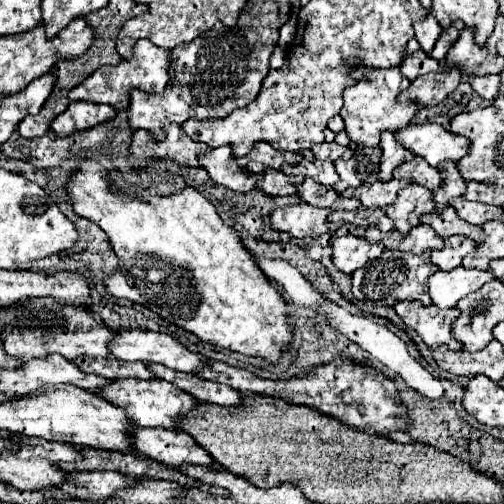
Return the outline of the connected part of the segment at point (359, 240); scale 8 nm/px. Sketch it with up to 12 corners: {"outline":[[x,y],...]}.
{"outline":[[343,235],[333,241],[333,263],[353,273],[383,253],[381,243]]}

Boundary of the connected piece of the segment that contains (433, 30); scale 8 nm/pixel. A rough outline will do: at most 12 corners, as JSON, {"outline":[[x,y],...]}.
{"outline":[[431,17],[415,21],[415,37],[431,53],[443,29]]}

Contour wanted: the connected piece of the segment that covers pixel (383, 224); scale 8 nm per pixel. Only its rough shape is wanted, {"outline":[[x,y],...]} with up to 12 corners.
{"outline":[[363,209],[333,211],[331,221],[377,225],[383,233],[395,227],[385,211]]}

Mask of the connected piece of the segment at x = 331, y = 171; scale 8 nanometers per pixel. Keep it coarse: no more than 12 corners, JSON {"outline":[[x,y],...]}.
{"outline":[[309,159],[309,177],[323,185],[339,181],[335,165]]}

